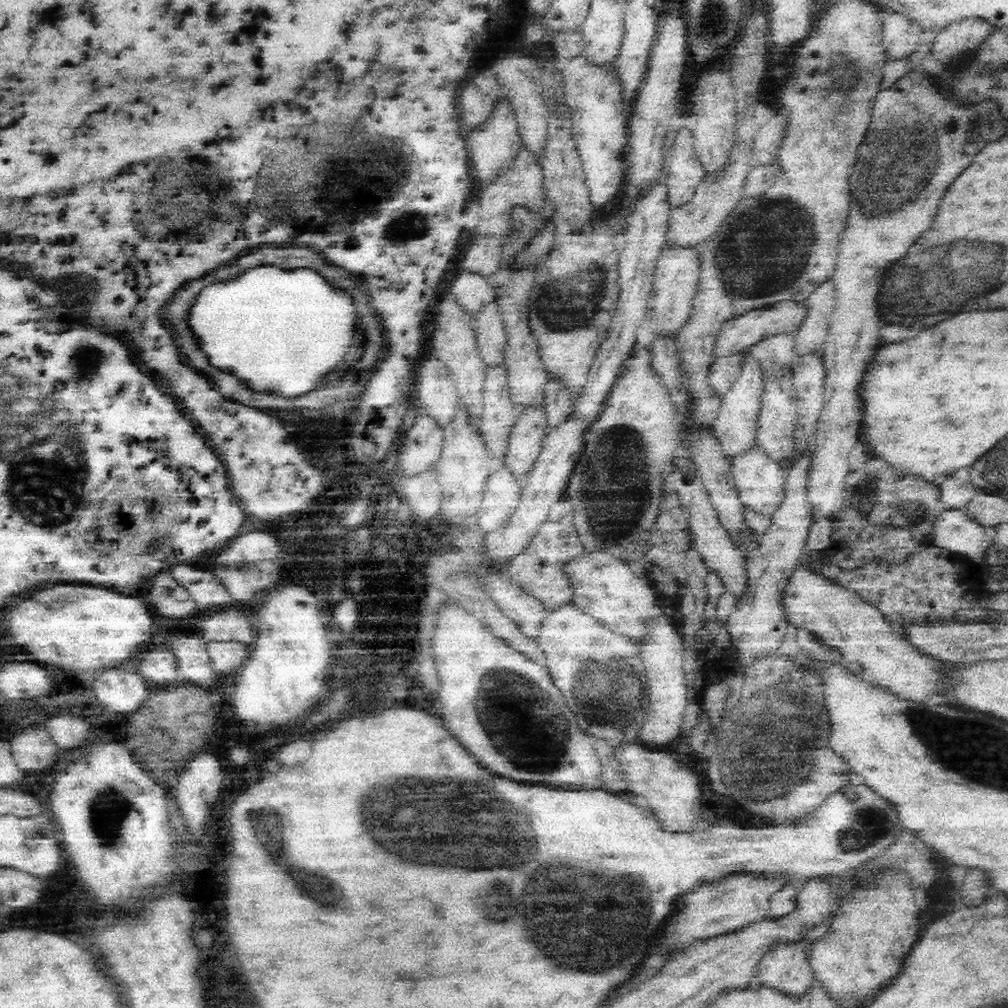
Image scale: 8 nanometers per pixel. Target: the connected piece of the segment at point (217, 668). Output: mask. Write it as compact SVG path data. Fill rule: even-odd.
M206 640L204 646L212 660L210 662L212 670L217 676L222 674L222 677L226 677L226 674L231 673L232 668L241 664L248 652L246 643L230 640Z

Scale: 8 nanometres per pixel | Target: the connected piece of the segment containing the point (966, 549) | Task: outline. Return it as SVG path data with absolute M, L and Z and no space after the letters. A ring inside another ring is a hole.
M945 508L938 512L928 526L929 542L951 553L961 553L978 563L985 563L983 554L986 546L986 529L984 526L968 519L966 514L956 509Z

